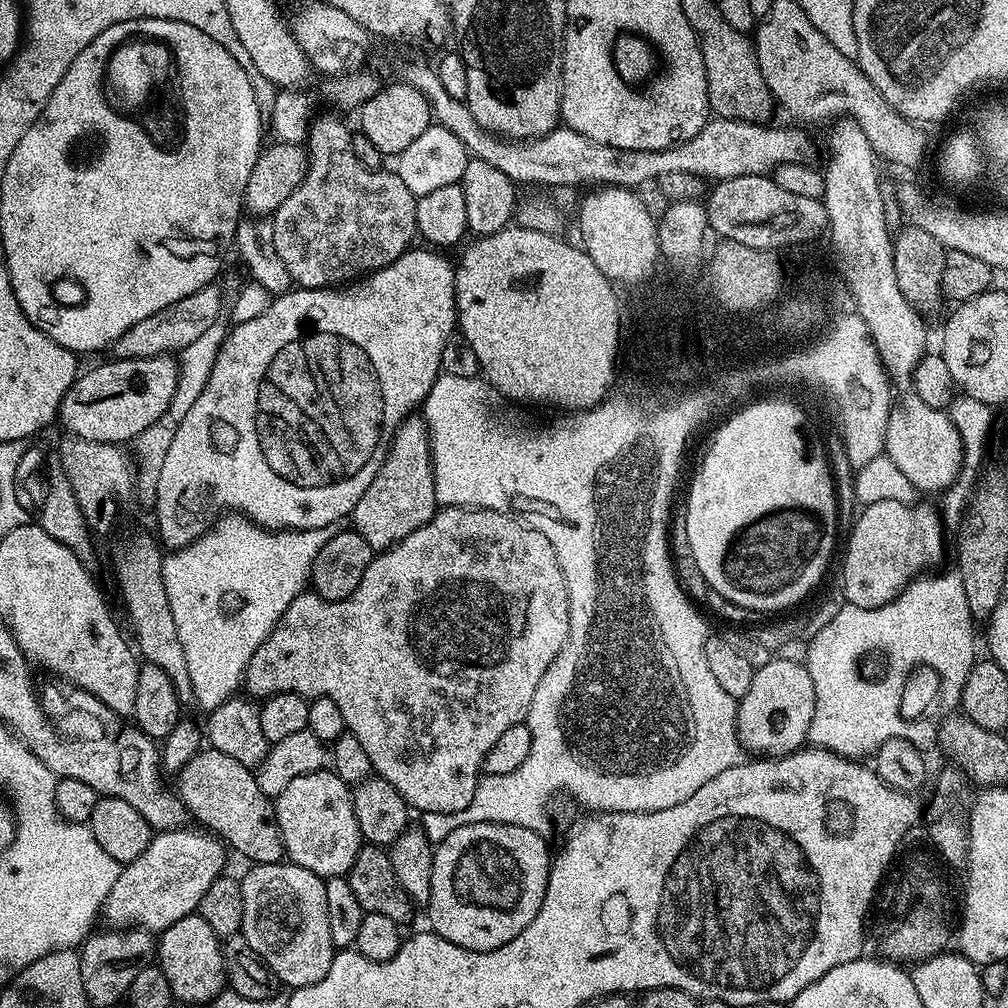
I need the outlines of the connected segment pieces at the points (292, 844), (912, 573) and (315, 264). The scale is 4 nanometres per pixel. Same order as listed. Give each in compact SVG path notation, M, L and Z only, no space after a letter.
M321 770L302 774L302 778L294 778L280 796L275 797L276 825L280 827L280 837L284 843L287 859L293 864L310 870L316 876L329 878L331 876L347 877L348 871L354 866L354 858L358 858L358 850L362 847L362 837L358 818L354 814L352 792L349 785L336 776L335 771Z
M897 500L865 504L868 505L853 522L848 536L842 583L847 603L877 608L886 606L917 576L935 569L932 567L944 556L945 525L937 509L935 512L932 508L916 508Z
M326 116L316 119L309 125L308 136L306 139L306 151L309 157L308 173L304 176L304 180L294 190L294 194L290 194L290 198L286 198L286 202L282 202L282 206L278 206L278 210L273 212L270 217L272 226L272 237L274 238L274 250L278 250L278 258L282 258L282 262L286 265L286 270L290 274L293 285L301 288L331 288L333 286L343 285L345 282L355 281L357 278L363 278L379 268L390 266L398 259L403 252L409 251L413 247L414 241L417 239L416 230L416 197L406 182L399 178L394 170L381 168L372 170L364 167L358 158L354 156L351 148L351 140L353 133L351 129L340 120Z

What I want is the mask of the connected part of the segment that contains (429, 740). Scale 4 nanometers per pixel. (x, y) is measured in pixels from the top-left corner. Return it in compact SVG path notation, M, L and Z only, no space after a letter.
M441 507L426 526L414 530L402 542L392 548L385 548L373 555L370 566L366 566L366 574L354 590L344 600L324 600L317 592L305 590L290 602L288 609L282 614L276 629L254 650L254 656L244 671L242 688L249 697L267 698L283 692L293 692L305 698L325 696L342 710L342 718L347 731L362 742L362 750L370 754L373 773L379 779L390 782L398 794L407 802L409 809L417 813L425 812L461 812L470 806L474 798L474 790L482 779L482 769L486 754L494 750L498 738L510 730L510 726L525 723L530 702L534 702L534 690L538 690L538 682L550 670L554 658L562 650L568 640L568 591L562 574L562 566L558 562L558 554L554 554L554 546L550 546L550 538L538 530L531 528L523 520L507 516L489 508L450 508Z

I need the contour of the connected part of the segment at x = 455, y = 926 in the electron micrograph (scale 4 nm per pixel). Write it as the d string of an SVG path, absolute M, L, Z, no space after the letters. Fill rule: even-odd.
M467 824L458 830L454 830L441 844L435 845L432 854L430 902L426 906L428 920L432 923L429 924L431 931L435 932L437 936L446 938L446 942L454 942L454 946L462 946L471 952L489 952L495 948L501 948L506 946L506 942L510 942L515 936L522 934L522 930L526 930L526 926L530 926L534 914L538 914L538 910L542 906L542 898L546 894L550 851L548 852L548 844L544 839L545 837L539 832L513 824Z

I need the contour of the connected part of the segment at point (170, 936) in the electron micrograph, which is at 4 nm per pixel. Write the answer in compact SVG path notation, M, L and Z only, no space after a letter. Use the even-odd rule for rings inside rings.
M193 914L174 922L158 936L158 967L170 982L173 1001L184 1004L207 1006L215 996L226 988L224 975L224 949L221 937L206 926L199 914Z

